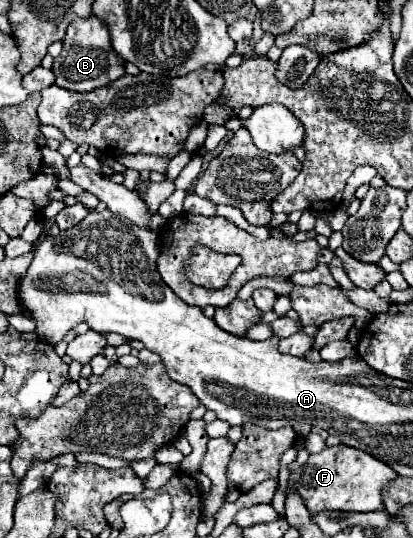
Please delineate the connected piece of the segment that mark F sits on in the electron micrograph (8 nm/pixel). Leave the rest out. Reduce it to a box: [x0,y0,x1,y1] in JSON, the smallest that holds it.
[286,444,394,514]

